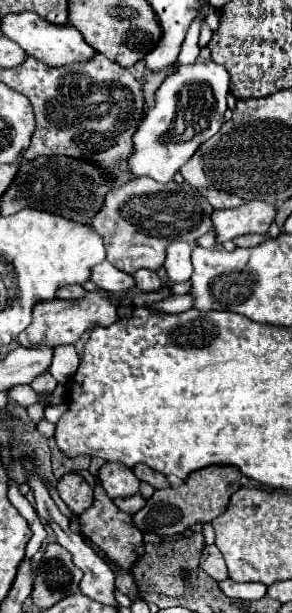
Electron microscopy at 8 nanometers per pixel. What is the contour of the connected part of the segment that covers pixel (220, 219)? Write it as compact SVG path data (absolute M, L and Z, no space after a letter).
M245 202L243 206L231 210L213 210L213 232L217 236L217 244L233 240L243 234L267 234L271 222L275 218L275 206L267 202Z

